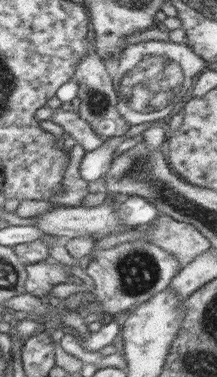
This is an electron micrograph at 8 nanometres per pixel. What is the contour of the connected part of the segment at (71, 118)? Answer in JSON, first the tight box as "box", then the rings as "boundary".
{"box":[50,108,106,152],"boundary":[[[62,108],[55,109],[50,120],[62,127],[86,152],[97,149],[106,140],[96,136],[96,133],[88,121],[80,117],[78,112],[64,111]]]}

